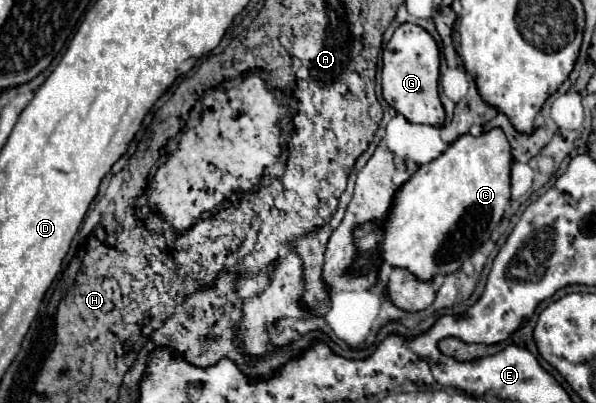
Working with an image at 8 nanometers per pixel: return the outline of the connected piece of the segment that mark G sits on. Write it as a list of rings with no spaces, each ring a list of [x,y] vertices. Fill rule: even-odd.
[[[413,23],[399,25],[383,49],[381,69],[383,99],[409,123],[441,127],[445,121],[445,109],[439,101],[437,81],[439,81],[439,47],[435,39],[419,25]]]

